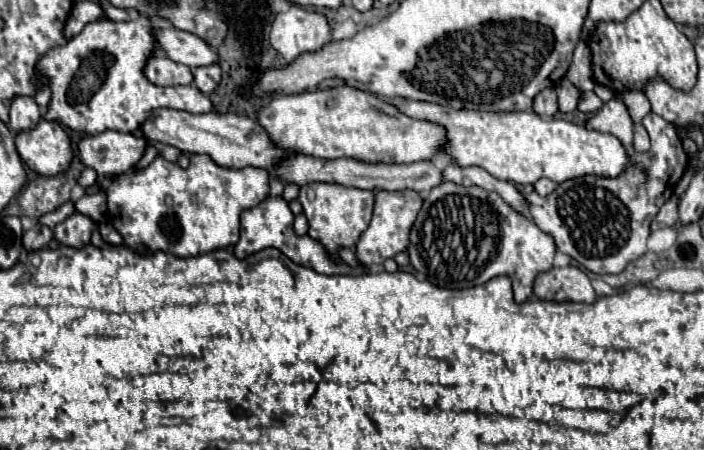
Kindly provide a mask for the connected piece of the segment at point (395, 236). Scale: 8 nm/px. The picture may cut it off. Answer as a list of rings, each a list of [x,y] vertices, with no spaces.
[[[404,189],[404,191],[378,191],[376,203],[374,203],[374,215],[368,225],[368,229],[360,235],[360,241],[356,243],[356,257],[362,263],[362,267],[382,265],[388,257],[394,257],[396,253],[404,251],[408,247],[408,231],[422,207],[422,199],[416,191]]]

